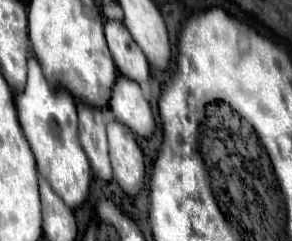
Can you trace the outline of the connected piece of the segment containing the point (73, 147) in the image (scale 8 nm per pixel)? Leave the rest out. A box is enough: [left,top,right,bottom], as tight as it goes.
[16,52,92,208]

